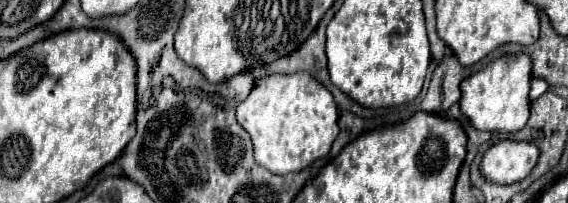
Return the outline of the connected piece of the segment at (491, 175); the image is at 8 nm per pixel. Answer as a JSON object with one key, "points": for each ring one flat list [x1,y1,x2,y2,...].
{"points":[[501,141,491,145,479,165,481,175,497,185,511,185,531,173,539,159,539,149,525,141]]}

